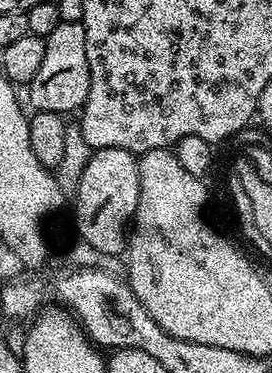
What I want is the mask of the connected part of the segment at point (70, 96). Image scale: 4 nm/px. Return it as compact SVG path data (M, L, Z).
M61 22L50 36L44 39L46 44L46 57L42 59L42 68L38 76L34 76L32 83L27 86L26 94L32 101L33 111L54 112L61 116L68 116L68 113L79 111L83 107L86 96L90 92L90 60L86 60L86 28L83 22Z

